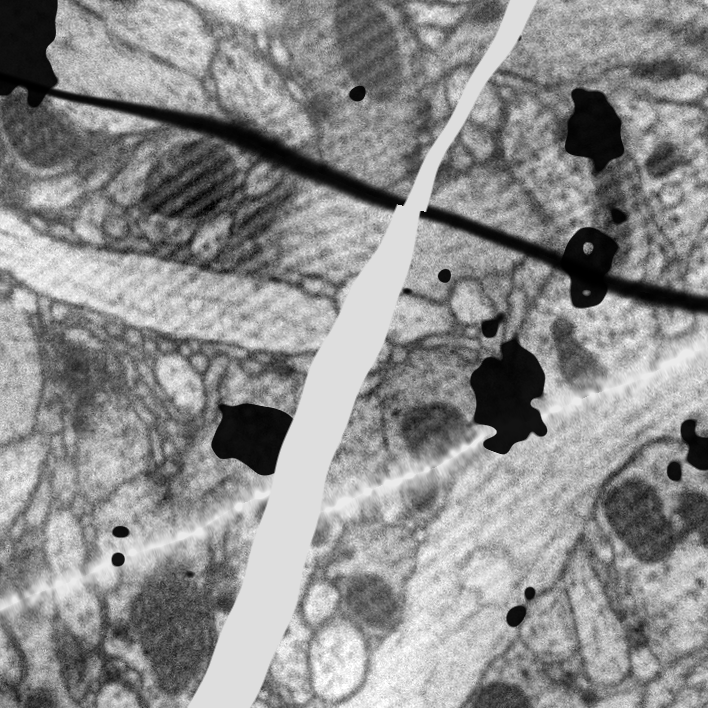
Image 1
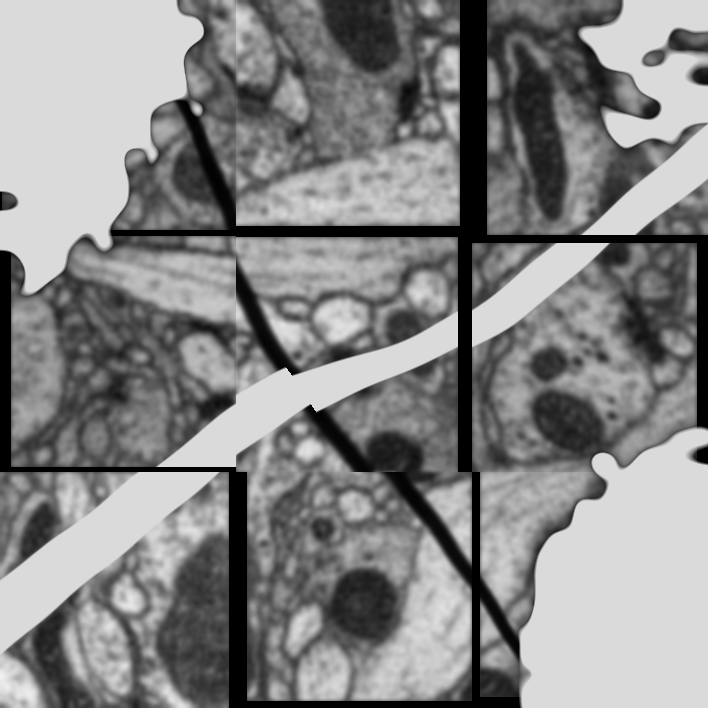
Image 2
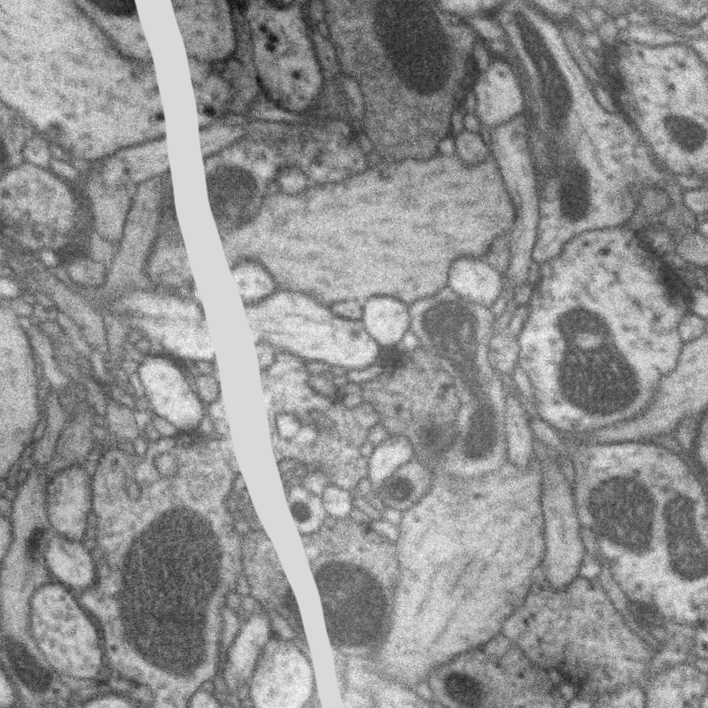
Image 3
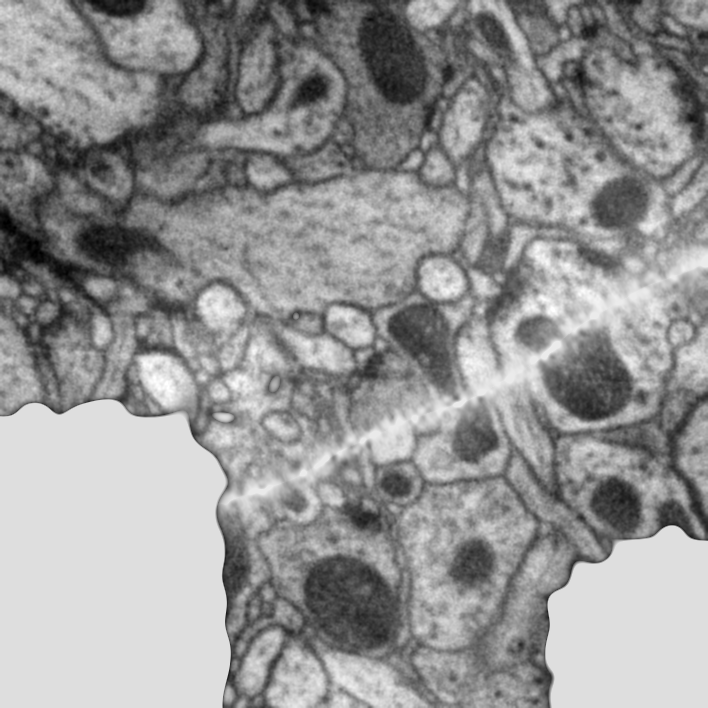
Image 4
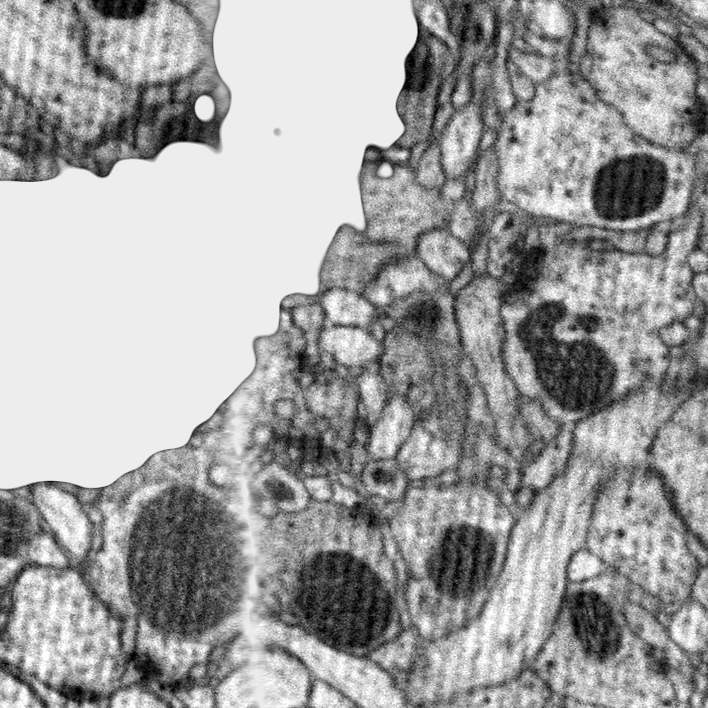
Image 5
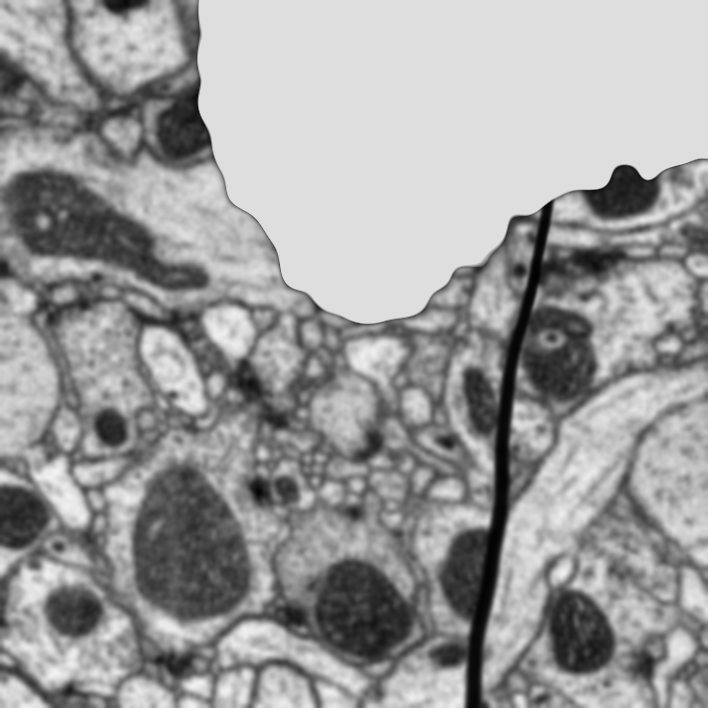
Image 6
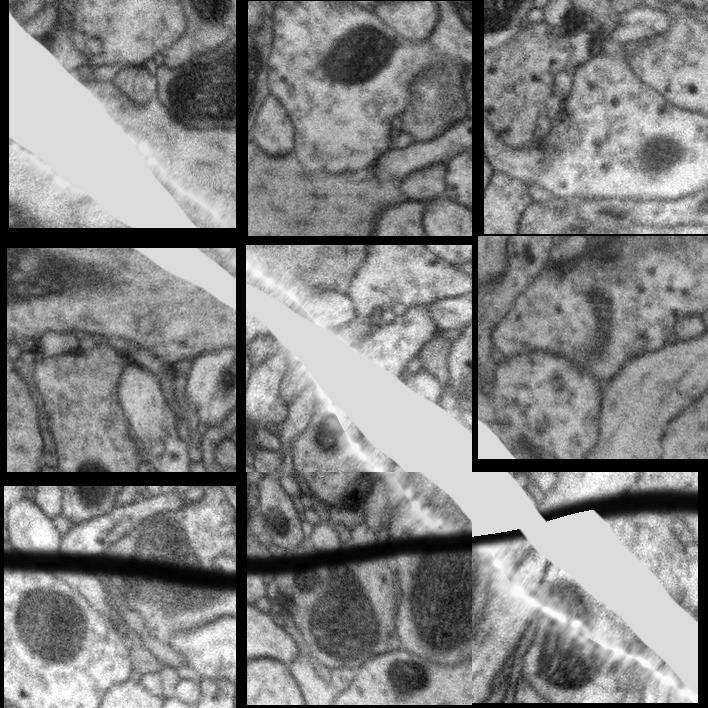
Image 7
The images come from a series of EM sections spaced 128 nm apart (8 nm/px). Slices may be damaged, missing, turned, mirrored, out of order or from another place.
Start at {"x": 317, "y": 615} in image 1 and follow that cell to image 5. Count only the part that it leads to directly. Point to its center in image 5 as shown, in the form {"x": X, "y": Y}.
{"x": 234, "y": 697}

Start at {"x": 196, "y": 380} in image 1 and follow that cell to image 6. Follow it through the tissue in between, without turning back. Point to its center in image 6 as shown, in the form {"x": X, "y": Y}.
{"x": 172, "y": 367}

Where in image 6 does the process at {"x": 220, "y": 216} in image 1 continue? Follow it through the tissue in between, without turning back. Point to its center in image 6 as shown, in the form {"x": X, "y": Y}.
{"x": 227, "y": 325}

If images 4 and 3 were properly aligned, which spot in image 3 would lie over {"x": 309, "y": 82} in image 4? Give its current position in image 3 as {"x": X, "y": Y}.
{"x": 333, "y": 75}

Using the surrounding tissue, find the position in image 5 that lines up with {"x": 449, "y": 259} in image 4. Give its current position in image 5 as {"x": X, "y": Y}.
{"x": 458, "y": 246}

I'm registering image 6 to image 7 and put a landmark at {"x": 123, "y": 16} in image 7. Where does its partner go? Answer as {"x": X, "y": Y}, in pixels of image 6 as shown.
{"x": 102, "y": 56}

